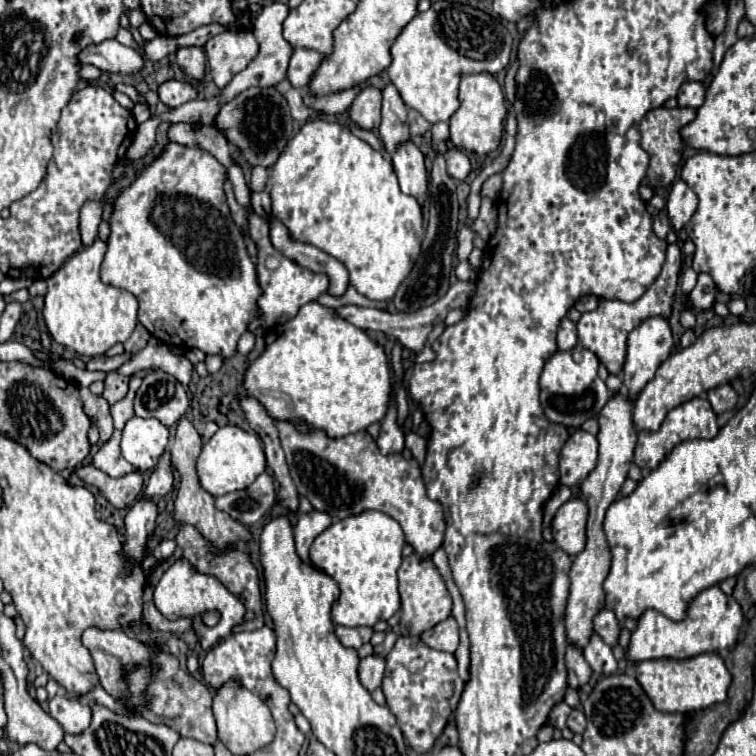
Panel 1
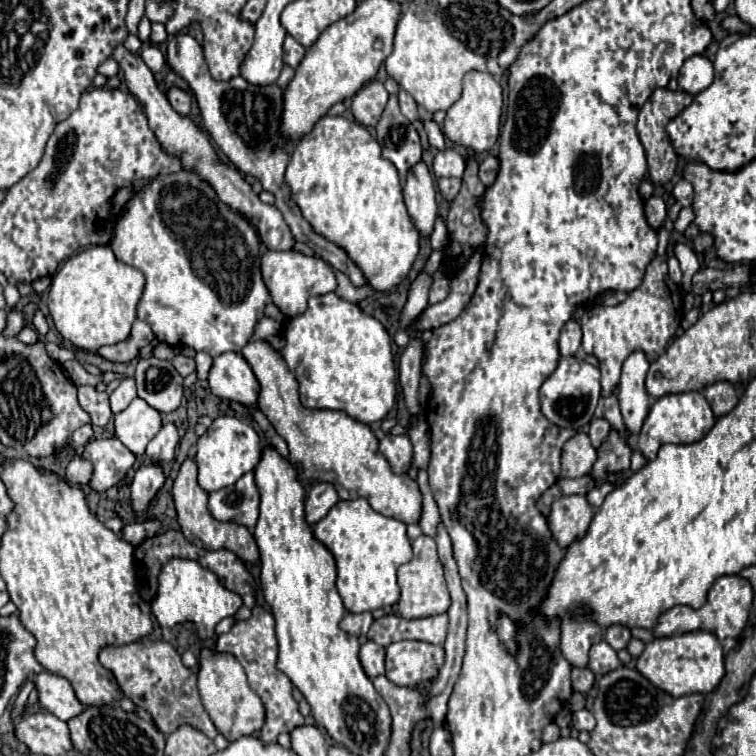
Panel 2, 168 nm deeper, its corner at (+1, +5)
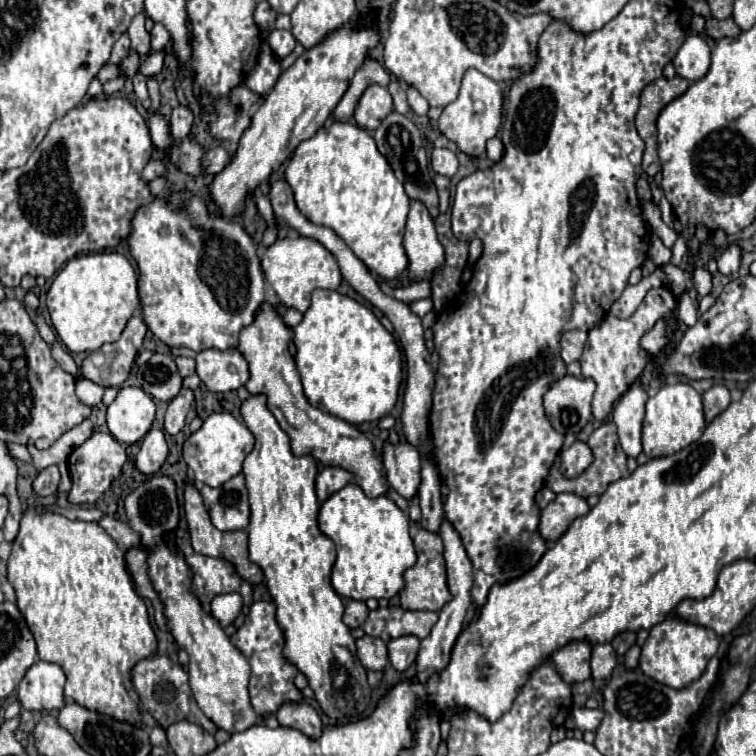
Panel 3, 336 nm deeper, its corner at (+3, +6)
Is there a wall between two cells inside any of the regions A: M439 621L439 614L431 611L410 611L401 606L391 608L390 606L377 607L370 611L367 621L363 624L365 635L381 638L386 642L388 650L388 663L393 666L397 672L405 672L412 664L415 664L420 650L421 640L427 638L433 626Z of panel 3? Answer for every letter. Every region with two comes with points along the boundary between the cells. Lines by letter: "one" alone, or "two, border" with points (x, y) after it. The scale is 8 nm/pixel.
A: two, border (421, 639), (407, 634), (391, 638), (386, 642)

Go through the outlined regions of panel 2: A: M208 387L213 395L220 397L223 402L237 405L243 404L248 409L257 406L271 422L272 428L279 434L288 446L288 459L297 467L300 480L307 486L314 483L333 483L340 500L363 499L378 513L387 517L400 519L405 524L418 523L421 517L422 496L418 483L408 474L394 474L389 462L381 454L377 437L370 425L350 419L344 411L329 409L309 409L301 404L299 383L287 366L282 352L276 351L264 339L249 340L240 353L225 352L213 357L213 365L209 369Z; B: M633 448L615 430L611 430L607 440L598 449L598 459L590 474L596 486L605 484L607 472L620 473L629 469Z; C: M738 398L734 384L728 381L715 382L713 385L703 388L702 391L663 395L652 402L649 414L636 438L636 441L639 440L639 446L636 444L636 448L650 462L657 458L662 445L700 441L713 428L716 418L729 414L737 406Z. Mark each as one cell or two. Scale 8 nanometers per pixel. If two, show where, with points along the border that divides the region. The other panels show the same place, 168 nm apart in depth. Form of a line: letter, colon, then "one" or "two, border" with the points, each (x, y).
A: two, border (240, 351), (251, 368), (259, 386), (256, 405)
B: one
C: two, border (701, 391), (708, 404), (716, 417)

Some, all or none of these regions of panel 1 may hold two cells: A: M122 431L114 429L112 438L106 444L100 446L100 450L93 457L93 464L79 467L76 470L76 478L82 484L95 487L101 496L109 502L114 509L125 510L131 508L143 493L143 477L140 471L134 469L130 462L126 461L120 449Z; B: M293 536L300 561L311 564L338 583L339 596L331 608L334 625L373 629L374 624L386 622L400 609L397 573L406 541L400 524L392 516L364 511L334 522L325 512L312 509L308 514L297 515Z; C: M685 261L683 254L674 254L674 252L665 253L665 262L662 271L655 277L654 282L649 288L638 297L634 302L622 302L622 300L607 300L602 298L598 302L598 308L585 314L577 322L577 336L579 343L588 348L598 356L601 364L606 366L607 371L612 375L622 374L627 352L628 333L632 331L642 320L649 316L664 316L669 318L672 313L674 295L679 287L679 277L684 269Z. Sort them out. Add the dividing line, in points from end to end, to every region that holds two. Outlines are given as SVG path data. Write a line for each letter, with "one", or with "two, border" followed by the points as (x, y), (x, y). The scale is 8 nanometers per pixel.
A: two, border (92, 465), (113, 477), (134, 470)
B: two, border (334, 522), (313, 540), (308, 548), (309, 562)
C: one

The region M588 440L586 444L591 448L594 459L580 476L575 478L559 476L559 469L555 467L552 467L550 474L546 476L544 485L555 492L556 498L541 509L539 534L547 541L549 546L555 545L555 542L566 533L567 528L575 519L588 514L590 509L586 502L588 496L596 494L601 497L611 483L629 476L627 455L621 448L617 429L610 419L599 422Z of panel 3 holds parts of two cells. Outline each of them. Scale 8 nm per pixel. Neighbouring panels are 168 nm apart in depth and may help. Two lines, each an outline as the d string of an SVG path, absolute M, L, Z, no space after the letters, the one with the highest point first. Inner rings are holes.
M610 419L605 420L605 422L599 422L588 440L586 444L591 448L594 459L580 476L575 478L559 476L559 469L555 467L552 467L550 474L546 476L544 485L553 490L555 495L559 493L573 493L584 499L594 494L601 497L611 483L629 476L627 455L624 454L624 450L621 448L617 429Z
M559 493L556 498L541 509L539 534L549 546L566 533L569 525L579 518L585 516L590 509L586 499L573 493Z

